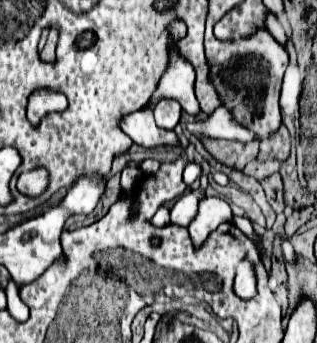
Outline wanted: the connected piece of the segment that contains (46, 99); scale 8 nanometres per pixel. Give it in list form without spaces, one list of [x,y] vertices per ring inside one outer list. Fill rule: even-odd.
[[[48,87],[36,89],[28,99],[26,115],[34,126],[38,125],[47,114],[52,111],[64,111],[68,105],[64,93],[44,91],[44,89],[48,89]]]

